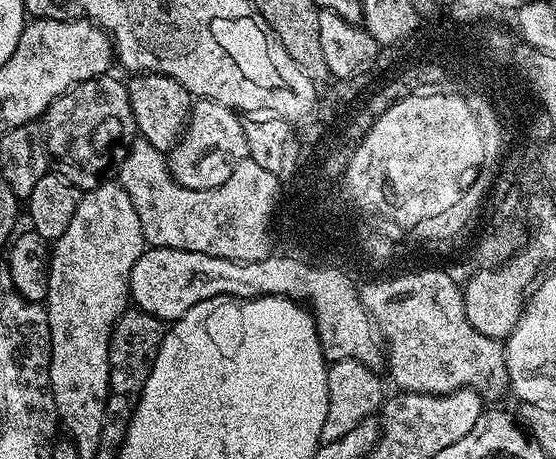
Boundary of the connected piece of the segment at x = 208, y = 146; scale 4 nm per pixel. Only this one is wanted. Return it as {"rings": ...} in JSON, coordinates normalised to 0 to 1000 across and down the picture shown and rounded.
{"rings":[[[358,214],[344,229],[342,264],[320,303],[313,325],[304,329],[306,379],[331,410],[379,414],[396,410],[433,353],[444,351],[450,325],[442,303],[442,266],[430,242],[412,240],[388,218]]]}

